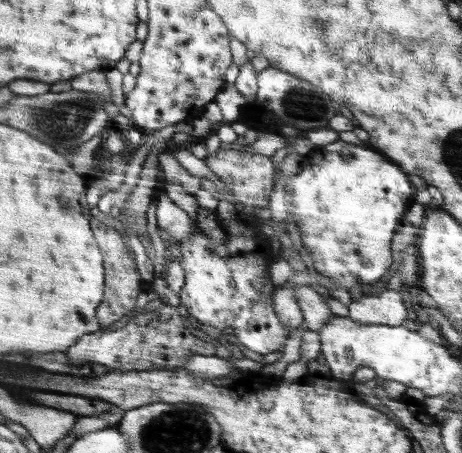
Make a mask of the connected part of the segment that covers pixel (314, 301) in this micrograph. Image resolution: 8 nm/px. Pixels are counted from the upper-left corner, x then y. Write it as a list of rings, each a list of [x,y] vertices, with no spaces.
[[[296,285],[294,299],[302,309],[304,323],[309,327],[309,330],[320,330],[324,324],[328,324],[328,320],[334,315],[324,301],[325,296],[320,295],[311,287]]]

